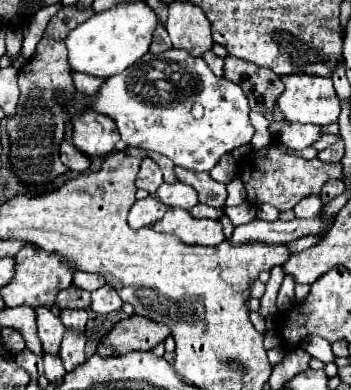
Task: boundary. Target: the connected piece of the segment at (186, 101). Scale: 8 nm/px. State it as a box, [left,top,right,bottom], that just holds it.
[63,48,255,170]

